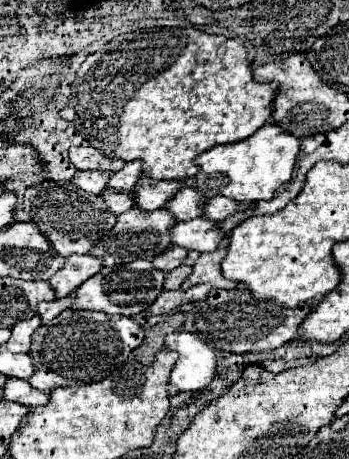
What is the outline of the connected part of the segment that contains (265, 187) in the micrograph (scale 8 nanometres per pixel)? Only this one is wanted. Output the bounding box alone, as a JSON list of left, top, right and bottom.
[196,122,300,202]

